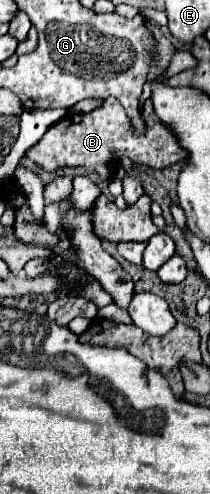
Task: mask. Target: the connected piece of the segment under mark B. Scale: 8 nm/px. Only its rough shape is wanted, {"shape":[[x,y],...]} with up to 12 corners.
{"shape":[[109,96],[61,118],[25,152],[45,172],[111,180],[119,158],[155,170],[187,158],[150,99],[135,138]]}

